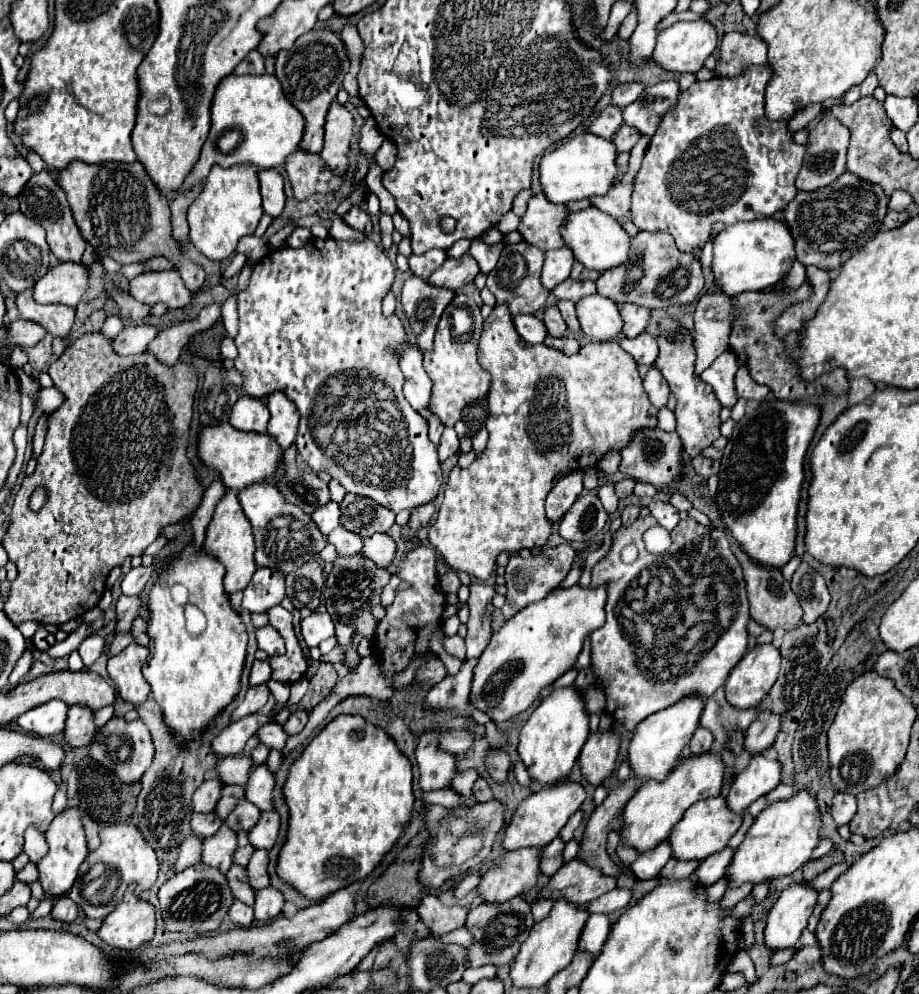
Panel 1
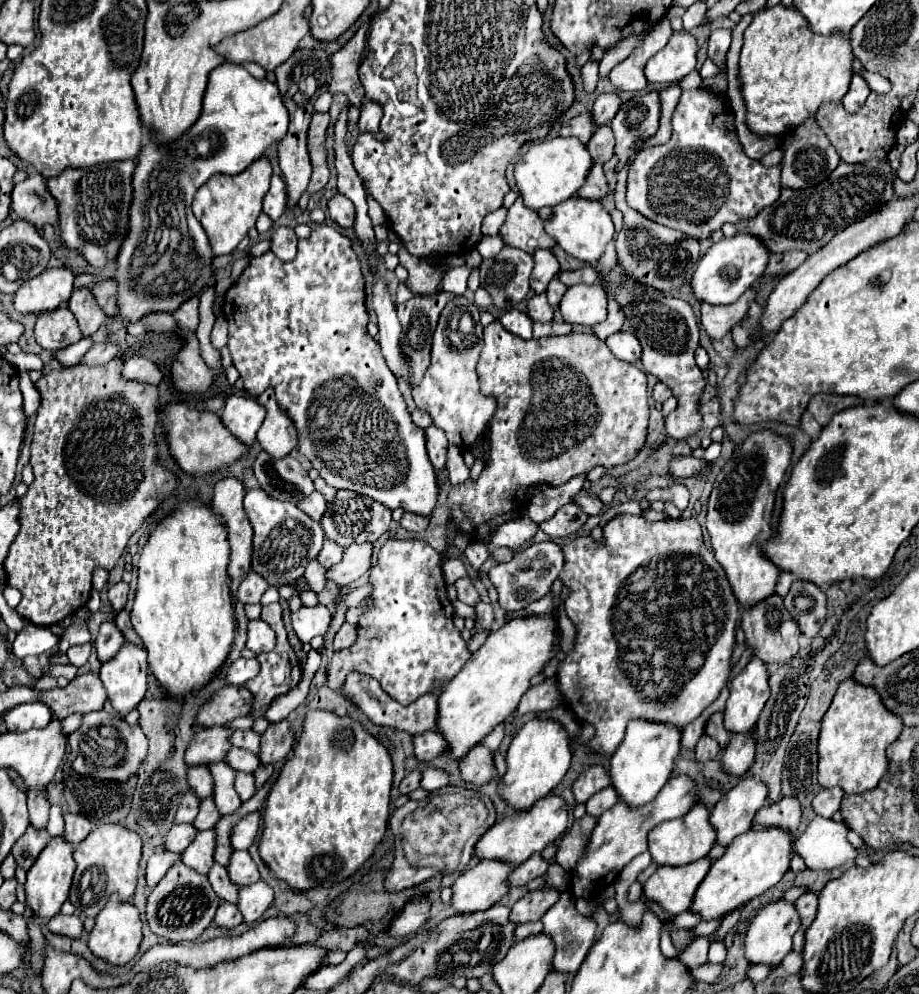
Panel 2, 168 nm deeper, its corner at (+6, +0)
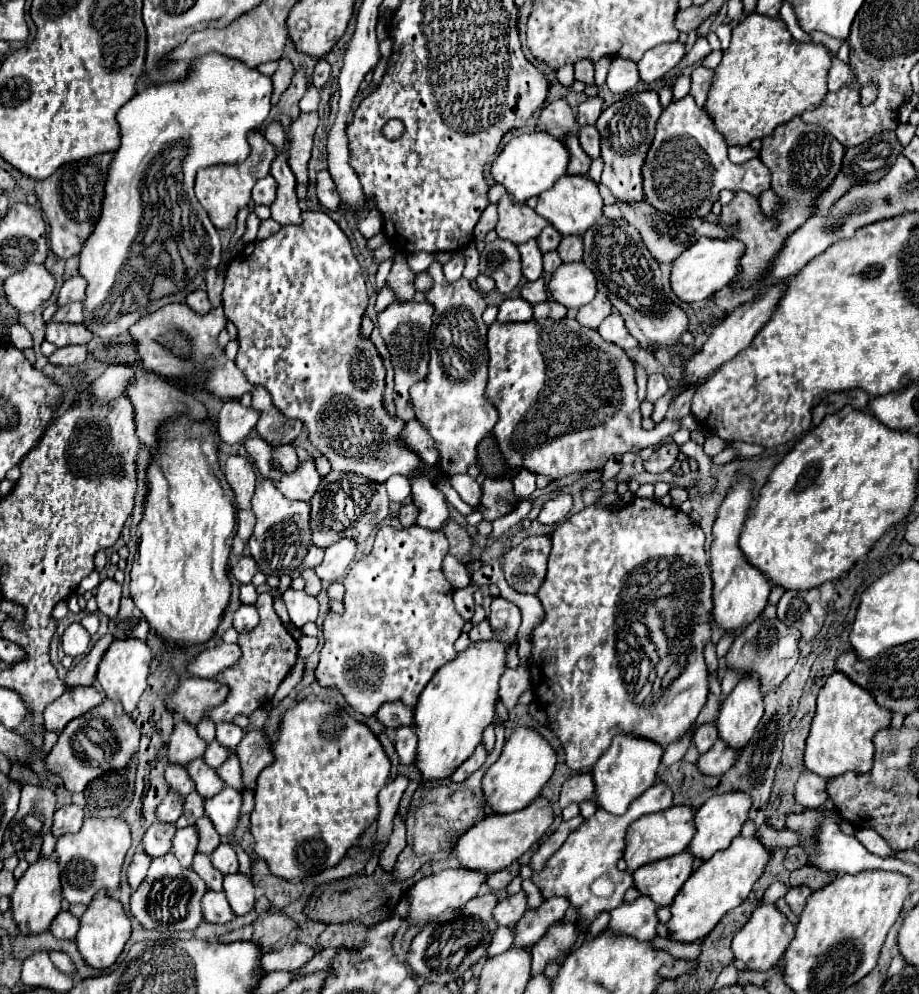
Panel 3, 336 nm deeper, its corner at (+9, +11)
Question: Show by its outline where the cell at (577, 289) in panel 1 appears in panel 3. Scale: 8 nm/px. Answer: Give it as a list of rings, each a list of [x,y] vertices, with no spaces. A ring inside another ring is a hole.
[[[563,236],[557,252],[563,262],[579,262],[583,256],[583,238],[581,236]]]

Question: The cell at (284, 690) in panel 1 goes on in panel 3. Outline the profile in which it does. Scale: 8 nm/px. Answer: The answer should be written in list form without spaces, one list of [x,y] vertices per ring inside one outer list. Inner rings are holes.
[[[177,722],[167,744],[167,758],[171,764],[185,766],[195,758],[201,758],[205,746],[207,744],[197,736],[195,726],[187,722]]]

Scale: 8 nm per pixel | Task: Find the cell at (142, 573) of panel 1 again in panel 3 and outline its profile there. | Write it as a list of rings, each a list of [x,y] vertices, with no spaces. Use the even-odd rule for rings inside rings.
[[[107,578],[103,580],[97,590],[95,590],[95,600],[97,600],[97,608],[101,614],[113,618],[119,612],[119,600],[121,600],[121,586]]]

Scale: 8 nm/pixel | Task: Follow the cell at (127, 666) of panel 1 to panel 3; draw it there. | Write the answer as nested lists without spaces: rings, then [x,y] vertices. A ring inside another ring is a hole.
[[[135,638],[113,640],[111,646],[107,648],[107,652],[103,654],[103,660],[99,662],[99,670],[97,670],[95,678],[101,684],[107,698],[121,702],[123,710],[127,714],[131,714],[137,708],[137,702],[147,686],[149,664],[151,664],[151,650],[143,640],[135,640]]]

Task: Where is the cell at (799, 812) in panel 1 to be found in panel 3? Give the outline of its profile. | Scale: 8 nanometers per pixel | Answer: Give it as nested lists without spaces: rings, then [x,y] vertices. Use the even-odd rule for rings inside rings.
[[[737,836],[727,850],[717,852],[711,860],[703,862],[703,866],[699,866],[681,886],[671,904],[671,920],[667,922],[669,938],[687,944],[705,938],[729,910],[737,908],[741,900],[749,896],[753,884],[761,878],[767,862],[769,852],[759,840],[755,840],[755,836]]]

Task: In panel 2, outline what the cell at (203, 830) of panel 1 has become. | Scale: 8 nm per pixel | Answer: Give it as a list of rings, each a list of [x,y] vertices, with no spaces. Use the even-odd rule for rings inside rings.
[[[180,823],[180,825],[174,825],[168,835],[166,835],[166,849],[168,851],[174,851],[174,853],[184,853],[184,849],[196,839],[196,833],[198,829],[192,825],[192,823]]]

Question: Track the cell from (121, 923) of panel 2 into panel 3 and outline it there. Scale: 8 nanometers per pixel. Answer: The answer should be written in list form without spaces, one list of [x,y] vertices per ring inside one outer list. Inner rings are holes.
[[[99,890],[93,896],[91,904],[87,906],[85,914],[81,916],[81,926],[79,926],[79,932],[77,932],[75,942],[77,942],[79,954],[83,956],[83,960],[91,968],[105,970],[105,968],[109,968],[109,966],[113,966],[117,962],[119,954],[125,948],[125,942],[129,940],[129,934],[131,934],[131,922],[129,922],[129,918],[123,912],[121,902],[109,898],[105,894],[105,890]]]

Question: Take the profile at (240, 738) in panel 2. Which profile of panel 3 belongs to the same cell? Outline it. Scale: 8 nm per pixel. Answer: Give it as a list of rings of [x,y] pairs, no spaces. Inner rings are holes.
[[[217,722],[215,724],[215,740],[221,744],[221,746],[225,746],[225,748],[237,748],[237,744],[241,742],[241,738],[243,738],[243,730],[239,728],[239,726],[235,726],[233,722],[229,724],[229,722]]]

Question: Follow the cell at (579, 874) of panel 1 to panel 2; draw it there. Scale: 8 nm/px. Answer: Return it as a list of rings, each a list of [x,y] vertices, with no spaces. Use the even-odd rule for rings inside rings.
[[[542,887],[536,891],[528,891],[520,901],[514,903],[510,919],[514,923],[526,923],[526,921],[538,921],[542,915],[558,901],[560,889],[556,887]]]

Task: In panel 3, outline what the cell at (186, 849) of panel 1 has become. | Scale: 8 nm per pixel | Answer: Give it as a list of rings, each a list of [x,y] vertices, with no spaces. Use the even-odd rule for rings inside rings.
[[[137,852],[127,868],[127,882],[131,886],[131,890],[135,890],[141,882],[143,882],[143,876],[147,874],[147,868],[151,864],[151,858],[145,854],[145,852]]]

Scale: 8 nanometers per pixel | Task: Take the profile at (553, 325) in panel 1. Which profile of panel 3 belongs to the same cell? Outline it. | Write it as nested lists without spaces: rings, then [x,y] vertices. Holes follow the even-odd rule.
[[[539,278],[535,282],[525,282],[521,288],[521,298],[525,298],[529,304],[537,304],[547,300],[547,290],[545,290],[545,280]]]

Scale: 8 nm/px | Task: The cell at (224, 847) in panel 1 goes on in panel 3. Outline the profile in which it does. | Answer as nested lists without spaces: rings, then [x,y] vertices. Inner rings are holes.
[[[187,826],[175,832],[171,840],[171,852],[177,856],[181,866],[185,868],[191,866],[193,856],[195,856],[195,844],[199,844],[199,840],[197,840],[197,832],[193,826]]]

